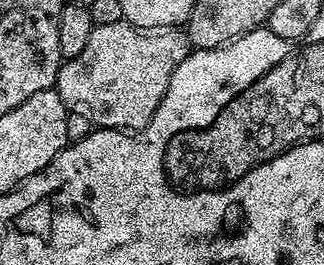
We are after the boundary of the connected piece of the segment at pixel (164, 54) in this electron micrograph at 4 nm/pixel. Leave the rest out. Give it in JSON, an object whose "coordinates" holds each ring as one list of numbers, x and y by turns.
{"coordinates":[[124,20,94,26,83,52,62,61,55,89,69,113,87,116,94,127,136,132,153,119,171,72,190,52,188,33,176,26,141,30]]}

